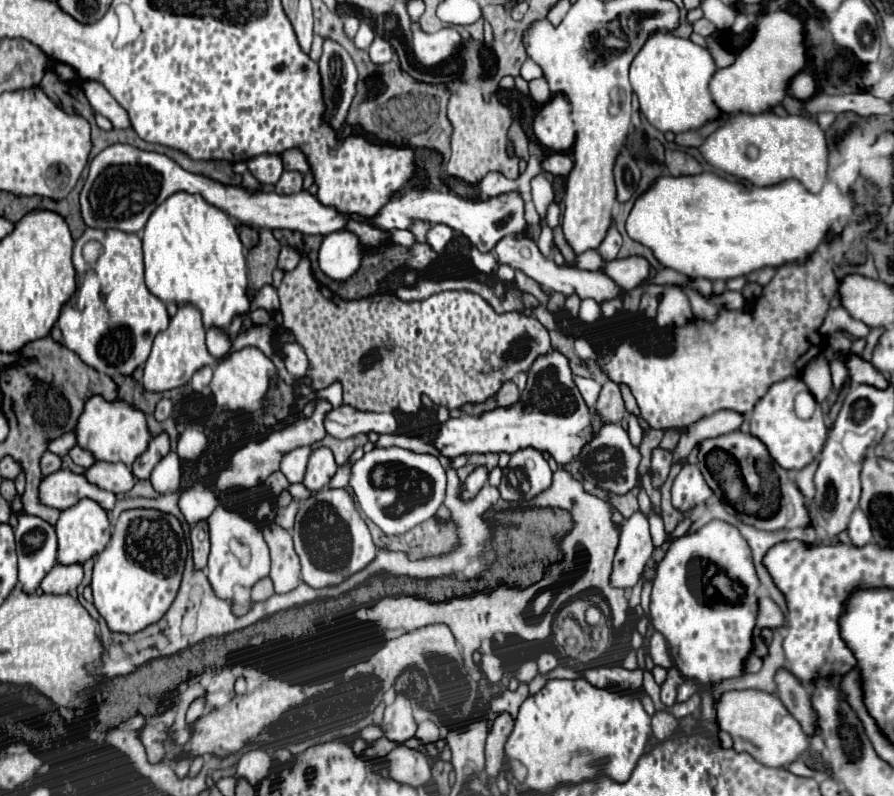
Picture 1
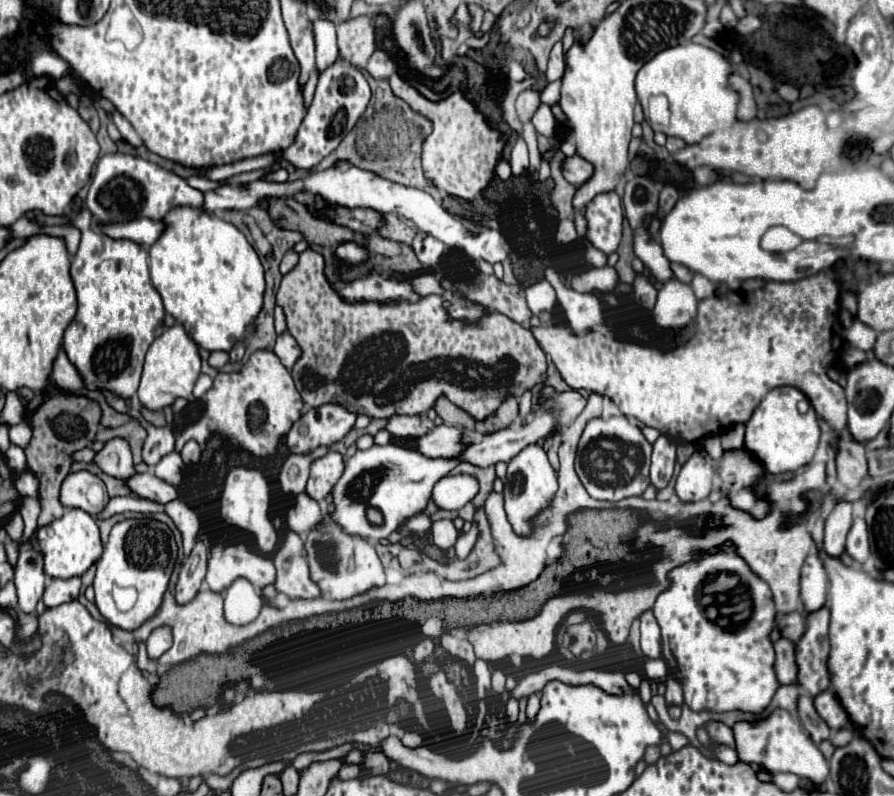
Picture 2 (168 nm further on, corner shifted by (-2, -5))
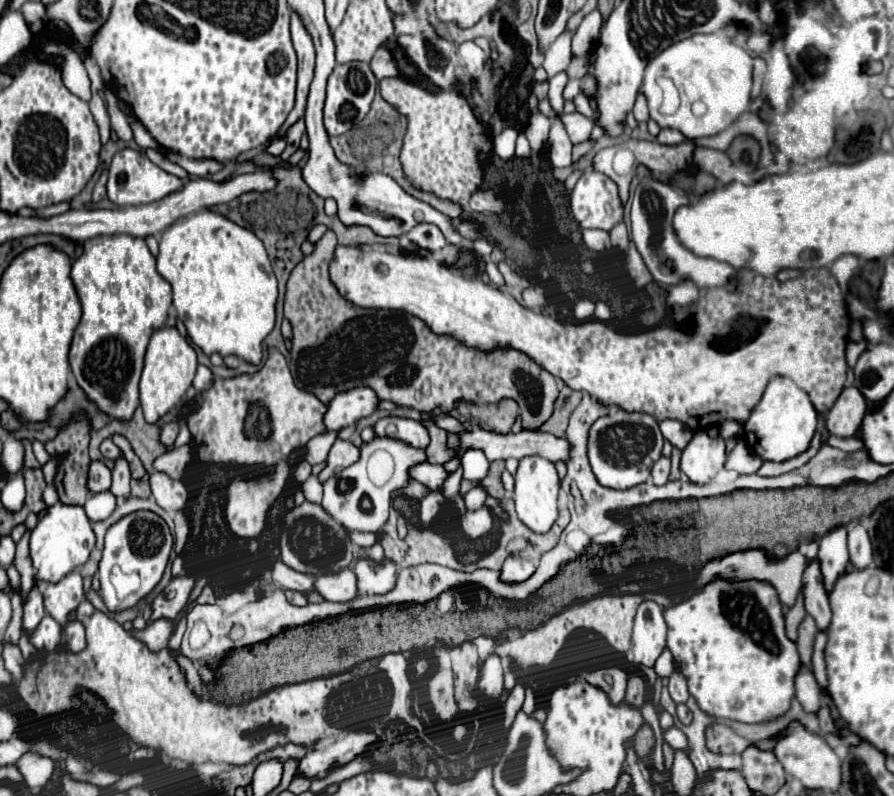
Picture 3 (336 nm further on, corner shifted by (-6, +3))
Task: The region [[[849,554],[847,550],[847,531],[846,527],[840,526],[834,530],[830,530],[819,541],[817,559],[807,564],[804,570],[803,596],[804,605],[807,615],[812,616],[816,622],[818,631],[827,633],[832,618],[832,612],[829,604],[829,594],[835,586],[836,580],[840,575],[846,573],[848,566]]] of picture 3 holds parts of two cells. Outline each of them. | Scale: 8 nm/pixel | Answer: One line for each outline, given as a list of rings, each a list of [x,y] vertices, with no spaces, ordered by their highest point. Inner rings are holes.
[[[840,526],[830,530],[828,534],[821,538],[816,560],[819,564],[820,574],[822,574],[824,590],[829,595],[837,578],[846,573],[846,567],[848,566],[846,527]]]
[[[818,561],[809,562],[804,570],[803,596],[807,615],[812,616],[818,631],[827,633],[832,618],[829,595],[822,584]]]

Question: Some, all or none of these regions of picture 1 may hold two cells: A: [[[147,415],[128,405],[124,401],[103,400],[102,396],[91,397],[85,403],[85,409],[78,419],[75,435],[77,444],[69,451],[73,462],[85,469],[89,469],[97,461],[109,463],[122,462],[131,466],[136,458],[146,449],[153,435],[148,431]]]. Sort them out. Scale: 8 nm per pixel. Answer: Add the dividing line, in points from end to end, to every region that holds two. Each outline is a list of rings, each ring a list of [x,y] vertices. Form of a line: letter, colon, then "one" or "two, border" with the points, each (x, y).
A: two, border (76, 444), (88, 449), (97, 460)

